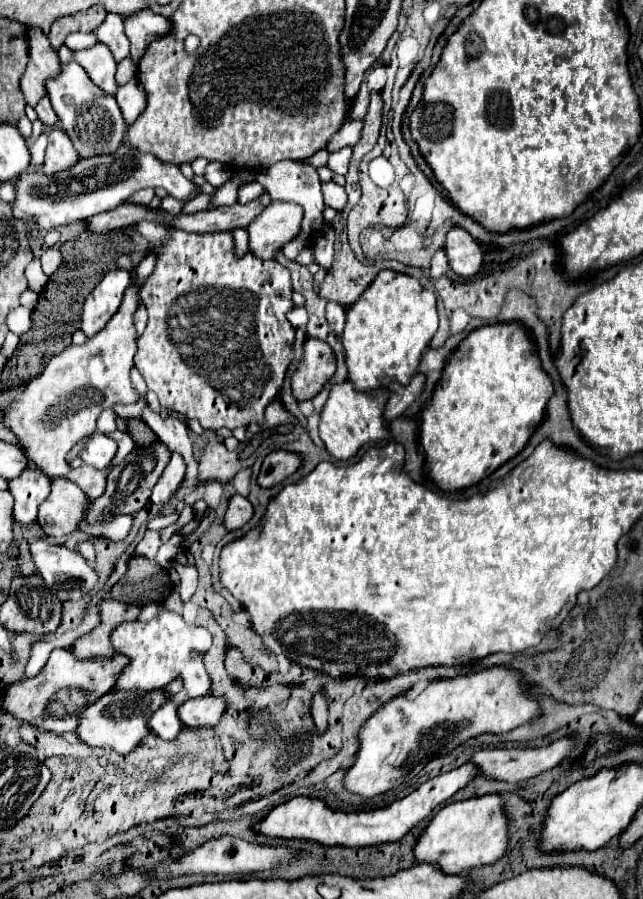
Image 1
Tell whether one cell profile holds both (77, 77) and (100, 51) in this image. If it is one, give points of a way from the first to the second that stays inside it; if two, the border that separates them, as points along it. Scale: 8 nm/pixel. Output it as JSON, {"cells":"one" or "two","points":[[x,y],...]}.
{"cells":"two","points":[[62,65],[70,61],[79,63],[87,72],[89,78],[103,92],[111,96],[115,95]]}

